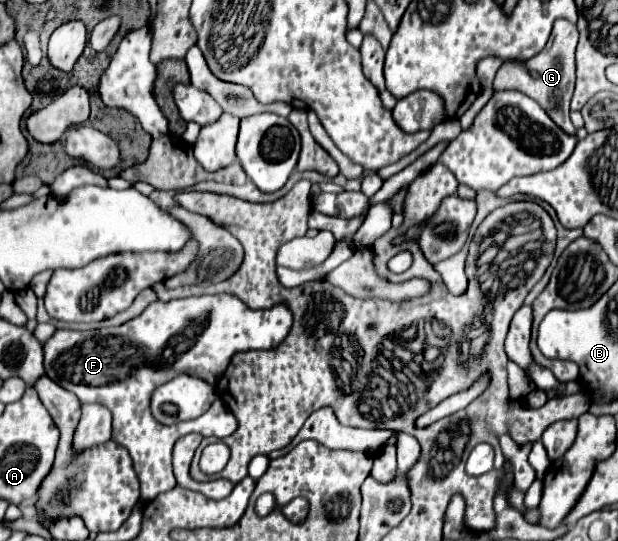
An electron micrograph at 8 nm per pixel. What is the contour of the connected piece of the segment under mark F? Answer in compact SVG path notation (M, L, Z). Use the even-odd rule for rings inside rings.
M229 294L181 298L181 300L171 300L171 302L157 300L157 302L149 304L139 316L135 316L133 320L129 320L121 326L115 326L115 328L99 328L95 332L91 332L91 330L57 330L43 346L43 350L45 350L43 366L45 366L45 374L53 382L57 382L61 388L73 392L81 404L101 402L103 406L107 406L111 410L111 414L113 414L111 440L115 440L117 444L121 444L129 450L129 454L133 458L135 474L141 482L141 498L145 502L149 502L157 494L171 490L177 484L175 476L173 476L173 466L171 466L171 452L179 438L191 434L191 432L201 434L201 436L225 438L238 426L235 416L221 400L216 400L209 410L199 416L197 420L163 426L151 416L153 390L169 380L177 378L179 374L197 376L209 384L215 384L235 352L277 348L281 344L281 340L287 338L291 326L293 326L293 314L291 314L289 306L285 306L285 302L279 302L277 306L271 306L269 310L251 310L237 296L229 296ZM125 364L129 368L127 374L123 372Z

